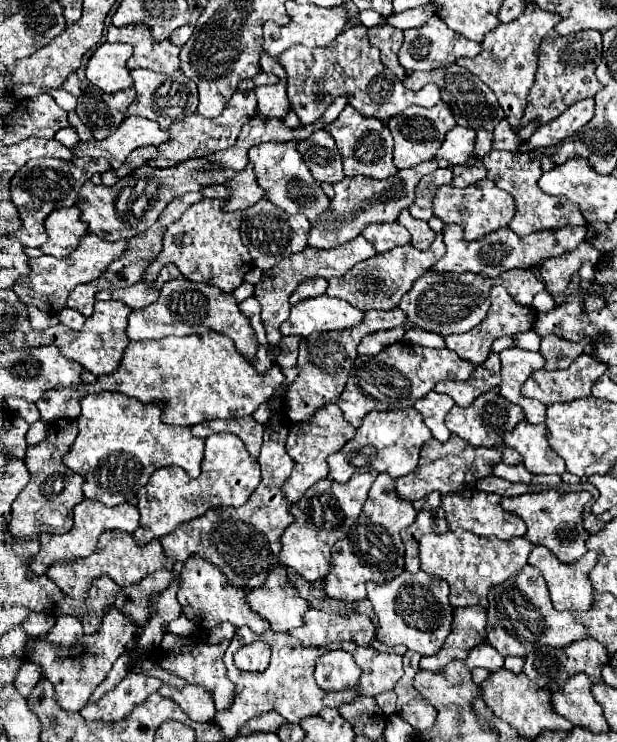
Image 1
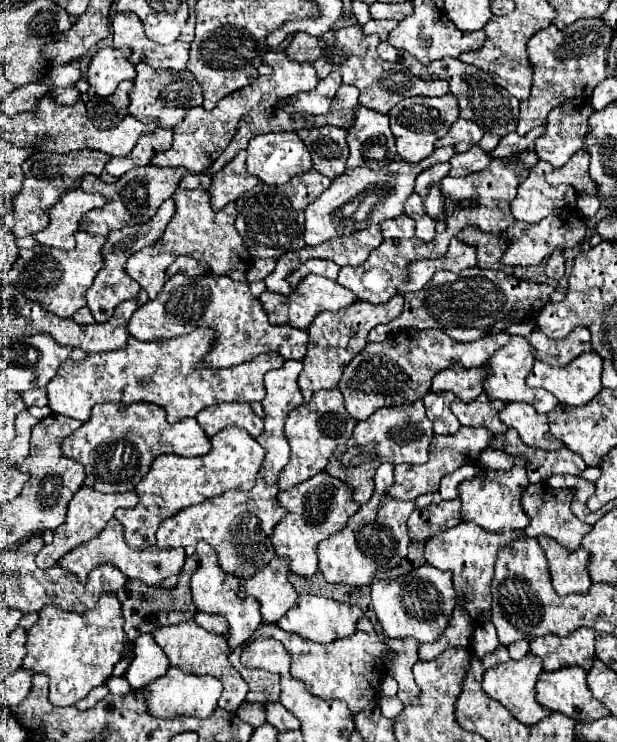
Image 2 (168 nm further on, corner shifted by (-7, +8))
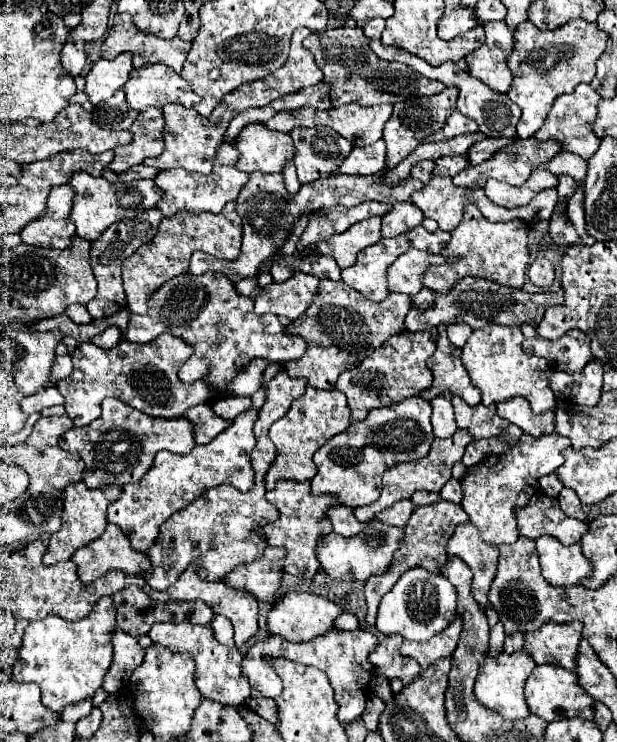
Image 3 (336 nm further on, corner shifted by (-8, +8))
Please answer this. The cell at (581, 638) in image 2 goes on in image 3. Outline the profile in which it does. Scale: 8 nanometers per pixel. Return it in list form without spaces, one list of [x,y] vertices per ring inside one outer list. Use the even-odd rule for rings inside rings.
[[[546,623],[538,631],[528,633],[524,639],[524,651],[536,661],[536,665],[562,665],[568,671],[576,669],[578,643],[582,639],[582,623]]]

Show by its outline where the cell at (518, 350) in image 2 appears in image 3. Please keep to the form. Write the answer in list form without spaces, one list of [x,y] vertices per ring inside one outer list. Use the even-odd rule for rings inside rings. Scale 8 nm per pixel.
[[[488,325],[484,329],[474,331],[468,339],[468,345],[462,349],[462,363],[466,365],[472,383],[482,393],[482,403],[490,405],[512,399],[524,397],[530,401],[534,413],[546,413],[556,409],[556,395],[548,387],[548,371],[550,365],[542,357],[528,355],[522,349],[524,335],[518,327],[504,327],[504,325]]]

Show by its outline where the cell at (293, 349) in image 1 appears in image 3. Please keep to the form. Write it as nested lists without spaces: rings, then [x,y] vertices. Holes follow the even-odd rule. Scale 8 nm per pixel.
[[[208,271],[200,277],[182,273],[166,281],[152,293],[146,315],[130,315],[124,339],[148,343],[162,333],[172,333],[194,345],[194,355],[179,369],[180,381],[194,383],[196,379],[206,379],[216,389],[224,389],[252,357],[288,363],[304,355],[308,347],[300,335],[288,333],[288,327],[276,315],[256,315],[254,299],[240,295],[234,283],[220,271]]]

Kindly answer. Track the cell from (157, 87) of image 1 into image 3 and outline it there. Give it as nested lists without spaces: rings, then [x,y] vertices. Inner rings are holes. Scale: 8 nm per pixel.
[[[144,65],[134,69],[124,85],[124,91],[128,105],[140,113],[148,107],[162,109],[166,103],[180,103],[184,107],[200,103],[200,97],[192,91],[188,81],[166,65]]]

